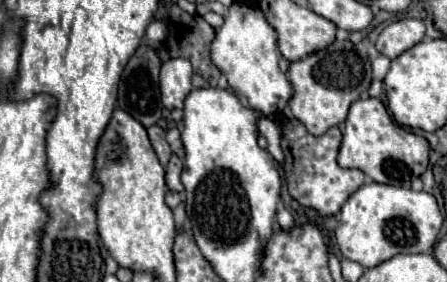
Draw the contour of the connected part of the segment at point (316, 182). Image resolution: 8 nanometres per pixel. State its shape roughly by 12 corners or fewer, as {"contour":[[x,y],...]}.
{"contour":[[281,123],[289,195],[333,217],[365,175],[337,165],[339,127]]}

